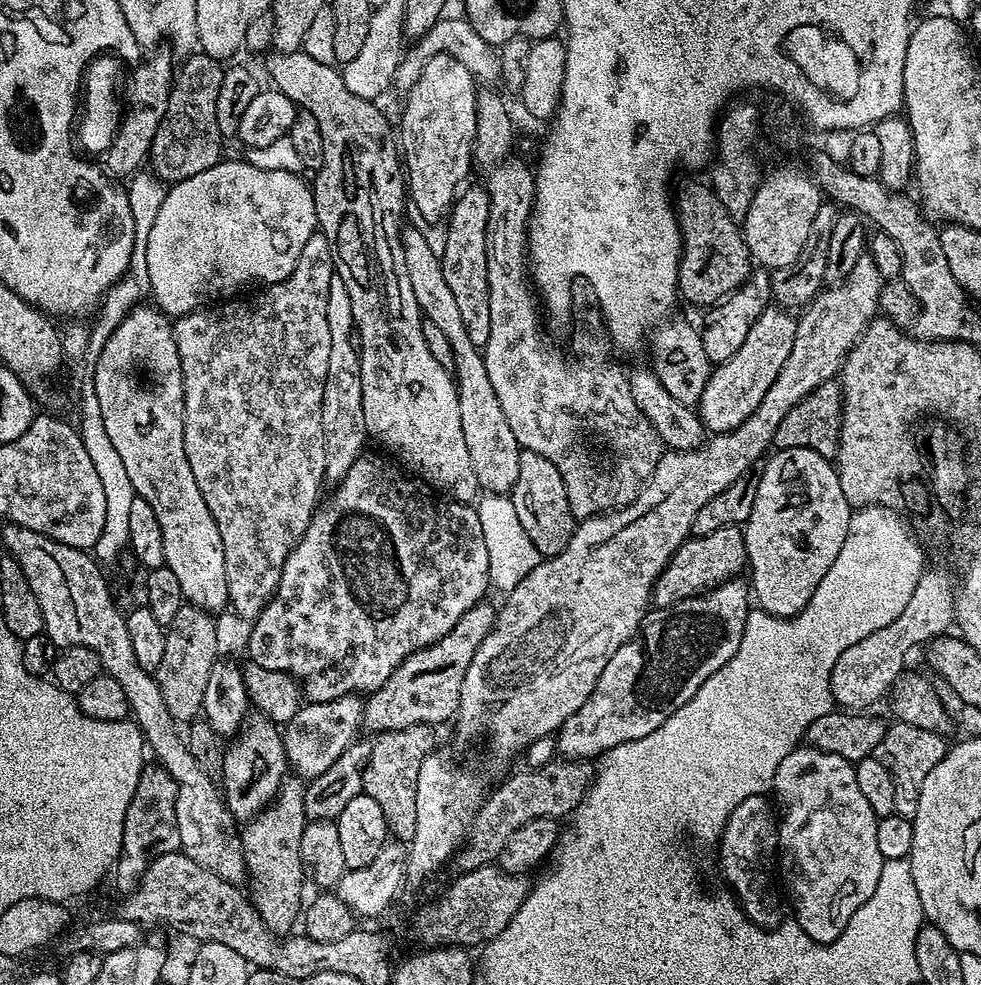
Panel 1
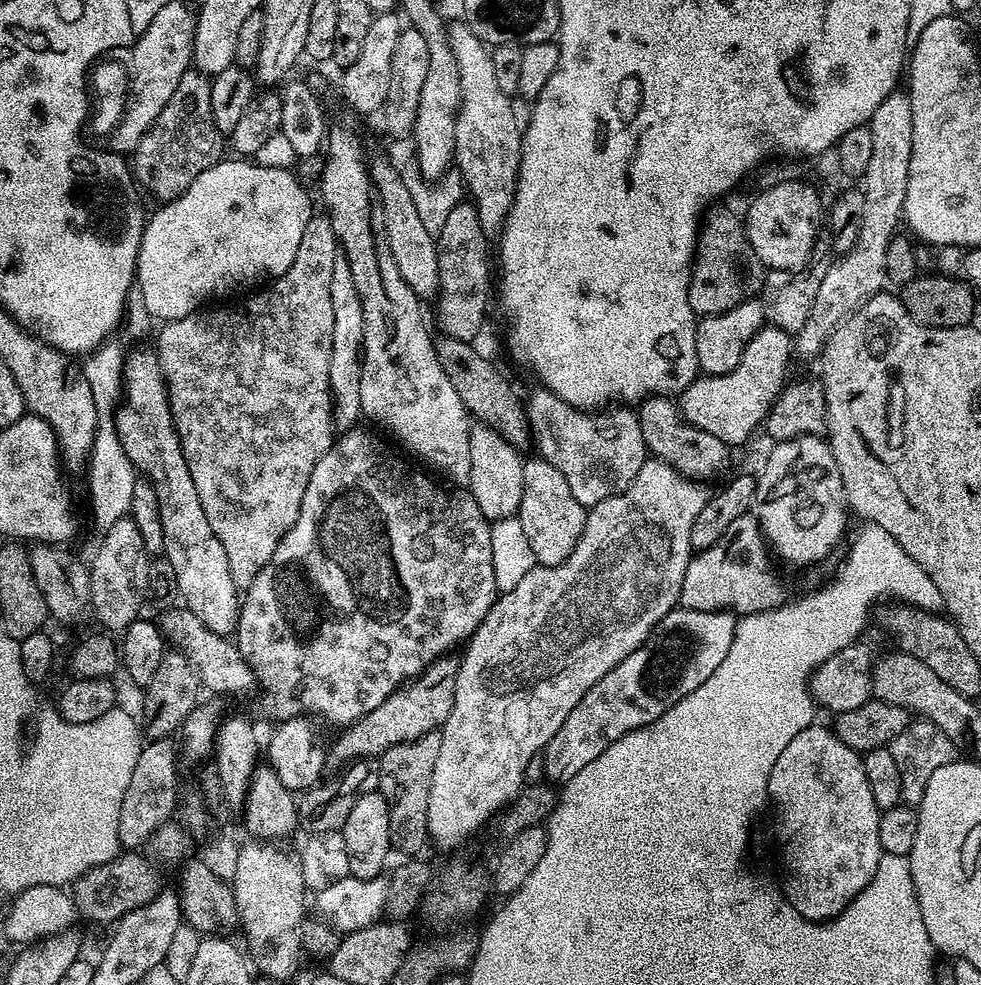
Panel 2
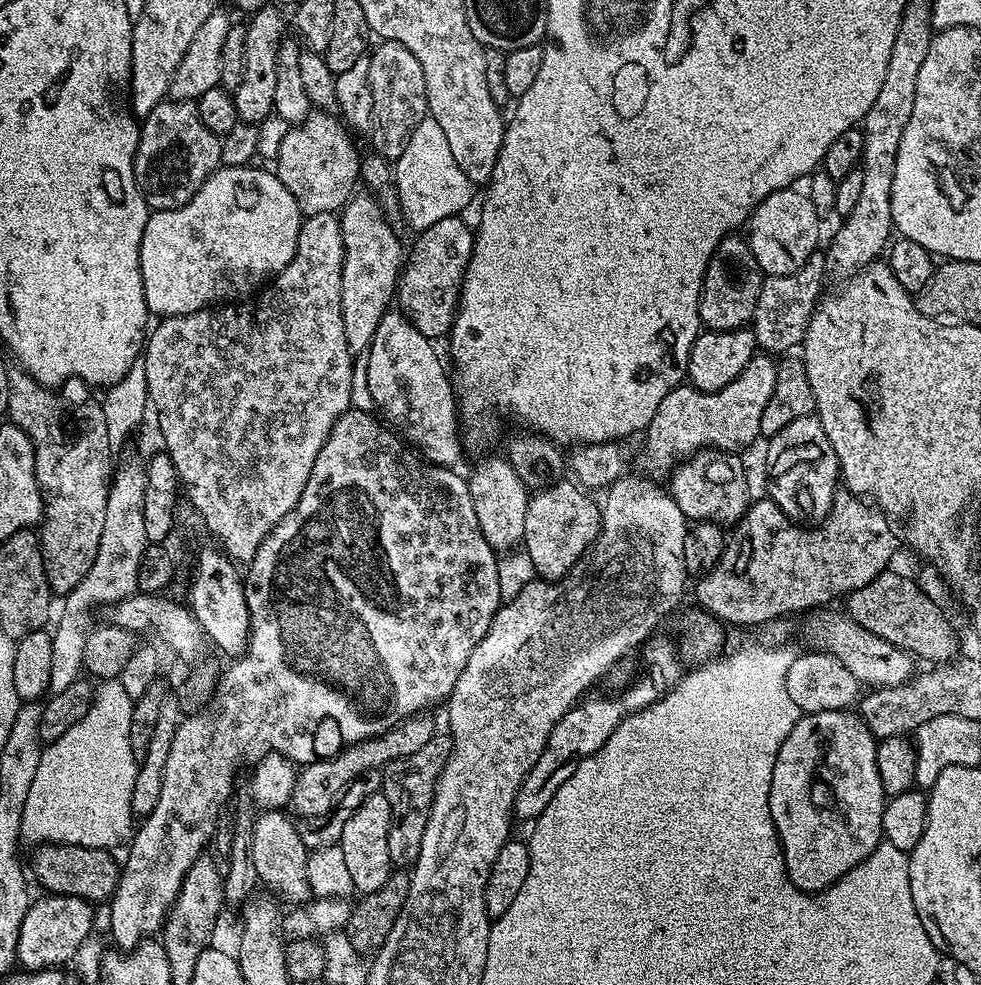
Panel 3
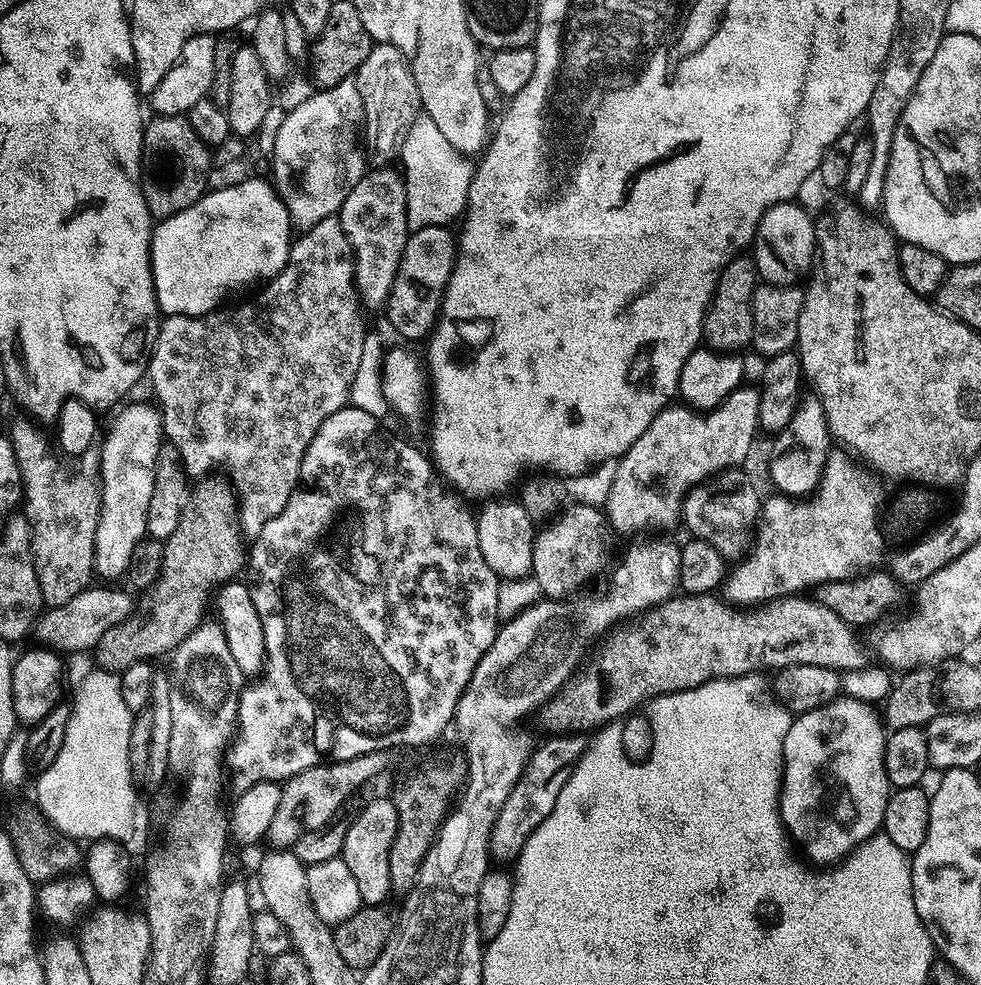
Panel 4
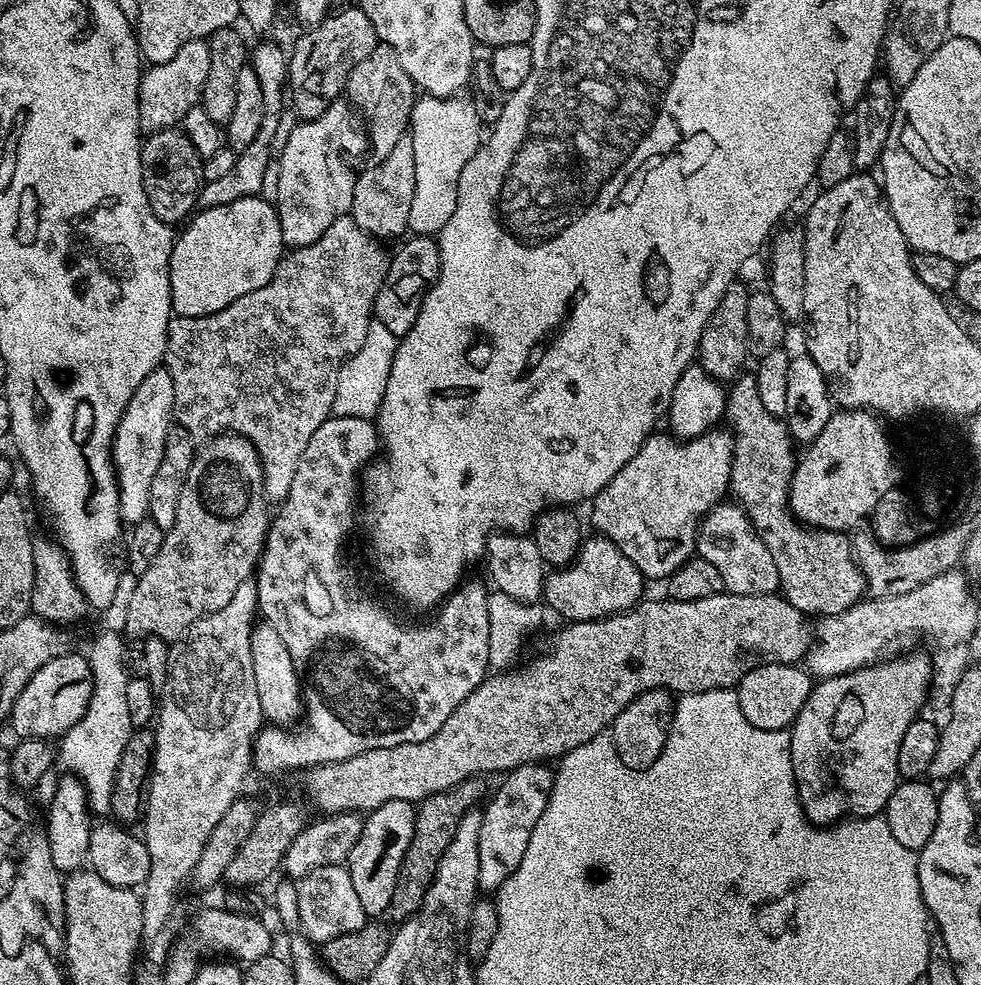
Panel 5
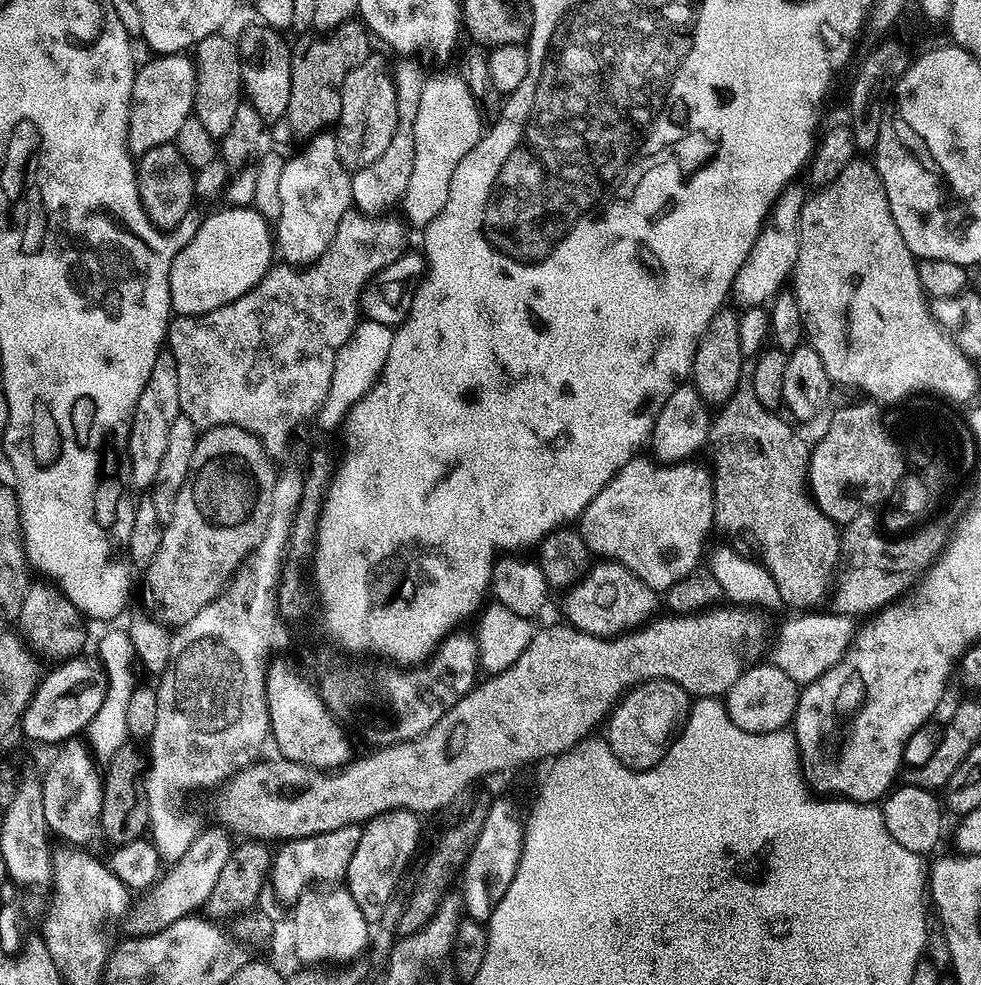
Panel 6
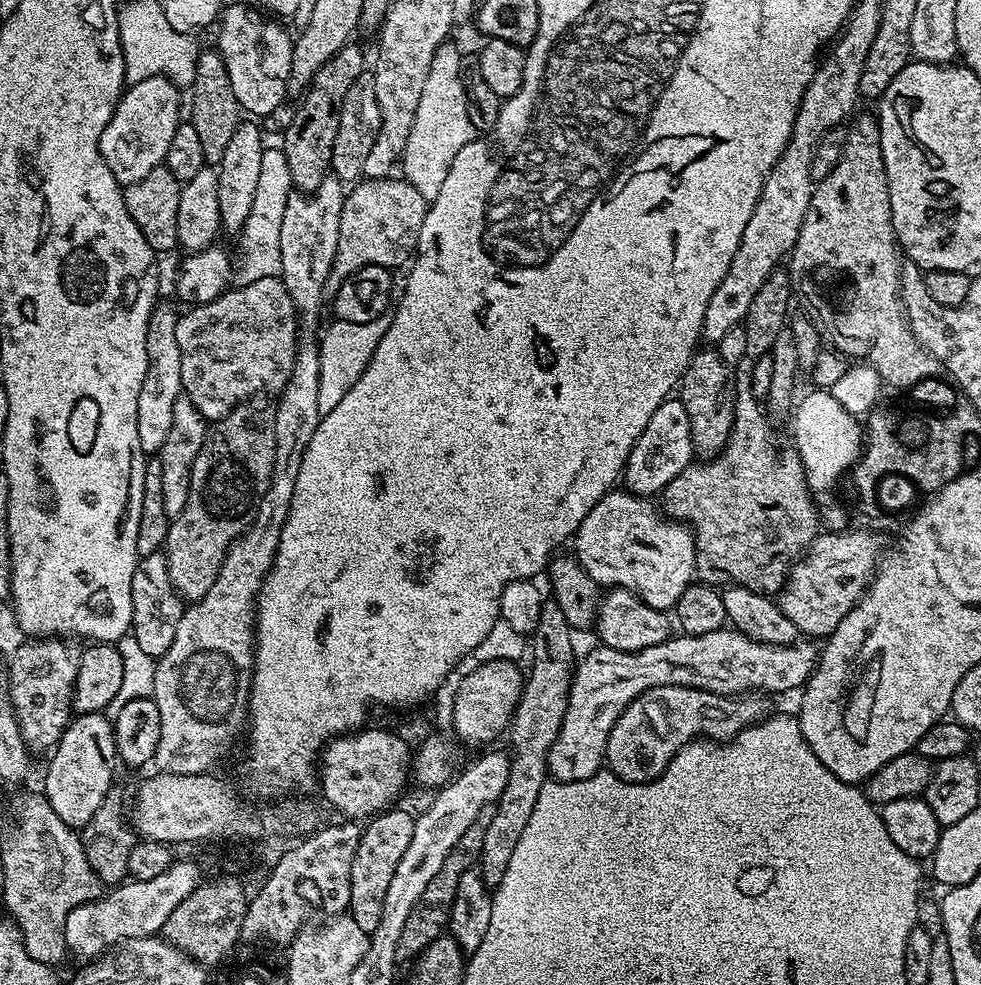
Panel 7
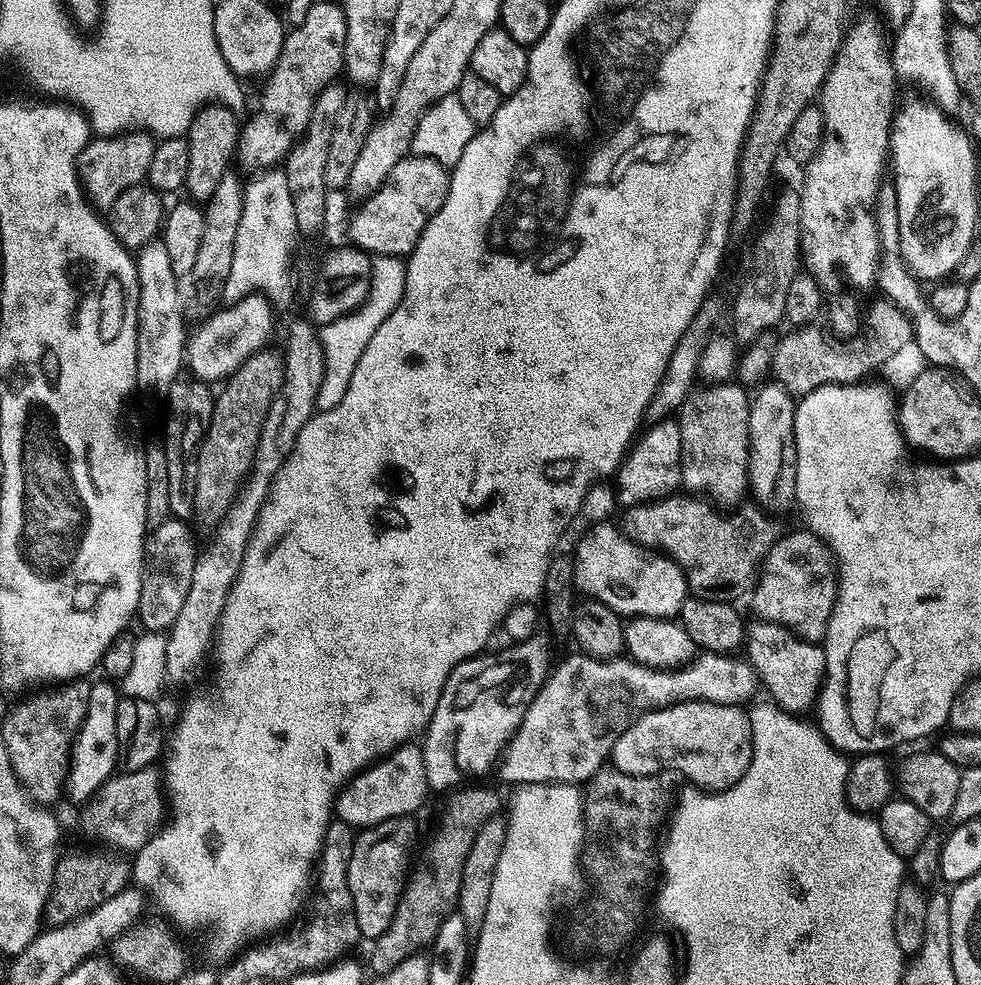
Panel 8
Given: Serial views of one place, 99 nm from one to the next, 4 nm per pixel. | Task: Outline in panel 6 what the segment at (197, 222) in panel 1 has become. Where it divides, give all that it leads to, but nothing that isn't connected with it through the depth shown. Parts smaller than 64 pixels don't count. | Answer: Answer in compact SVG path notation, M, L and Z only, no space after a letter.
M224 206L221 212L212 212L203 217L198 232L194 237L187 237L183 241L183 248L176 254L174 262L170 268L170 298L172 299L172 311L176 316L201 316L206 314L210 310L218 310L222 306L226 306L230 302L234 302L238 298L242 298L242 294L246 294L251 288L258 283L262 277L268 272L269 268L274 263L274 232L270 227L270 222L261 214L257 212L255 208L249 207L233 207Z

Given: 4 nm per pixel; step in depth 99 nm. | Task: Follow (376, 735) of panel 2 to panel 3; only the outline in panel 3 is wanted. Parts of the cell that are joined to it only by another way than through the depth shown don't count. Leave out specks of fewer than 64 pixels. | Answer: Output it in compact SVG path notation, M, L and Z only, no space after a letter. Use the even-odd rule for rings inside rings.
M421 714L403 720L395 728L383 732L369 740L361 740L359 744L349 744L343 750L323 758L317 758L313 764L305 764L297 771L290 808L300 818L323 818L335 809L340 796L363 772L371 768L383 769L392 760L406 758L406 754L414 754L426 746L432 737L437 735L438 728L431 720L431 715ZM340 796L340 797L339 797ZM293 808L293 809L292 809ZM296 812L297 813L296 813Z

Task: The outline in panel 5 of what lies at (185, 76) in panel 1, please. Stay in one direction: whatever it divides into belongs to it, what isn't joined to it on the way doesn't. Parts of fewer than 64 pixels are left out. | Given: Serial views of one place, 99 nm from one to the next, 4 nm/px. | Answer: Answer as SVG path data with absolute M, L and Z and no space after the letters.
M179 127L153 132L140 145L140 161L150 210L154 210L156 217L169 226L187 221L197 207L196 199L202 185L202 157L194 150L190 138L186 138Z

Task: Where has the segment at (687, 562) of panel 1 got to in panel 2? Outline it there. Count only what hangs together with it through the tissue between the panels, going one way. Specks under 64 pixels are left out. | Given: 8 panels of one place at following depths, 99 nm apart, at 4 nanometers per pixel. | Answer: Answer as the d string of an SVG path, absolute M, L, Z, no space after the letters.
M752 514L734 518L734 522L730 522L730 530L726 530L714 546L696 552L689 560L682 578L679 607L707 612L731 610L740 616L779 608L785 603L786 596L783 586L772 573L771 563L764 534L760 531L760 521Z

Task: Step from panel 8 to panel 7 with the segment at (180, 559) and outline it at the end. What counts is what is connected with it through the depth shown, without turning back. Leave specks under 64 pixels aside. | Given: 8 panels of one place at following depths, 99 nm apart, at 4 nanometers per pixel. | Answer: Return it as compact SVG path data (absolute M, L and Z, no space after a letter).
M163 551L137 559L134 578L130 578L130 602L132 603L132 627L130 634L146 654L159 658L170 650L178 622L182 622L185 601L176 593L174 582L170 582L170 566Z

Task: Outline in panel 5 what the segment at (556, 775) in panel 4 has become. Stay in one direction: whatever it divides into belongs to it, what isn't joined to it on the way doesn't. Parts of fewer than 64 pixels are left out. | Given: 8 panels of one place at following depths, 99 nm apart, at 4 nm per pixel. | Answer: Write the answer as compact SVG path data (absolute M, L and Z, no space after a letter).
M544 762L513 768L501 779L504 781L493 794L492 801L483 805L478 830L478 882L481 893L499 893L510 874L518 870L522 854L526 854L526 846L530 846L530 834L534 834L538 818L542 818L542 810L546 810L553 775L553 769Z

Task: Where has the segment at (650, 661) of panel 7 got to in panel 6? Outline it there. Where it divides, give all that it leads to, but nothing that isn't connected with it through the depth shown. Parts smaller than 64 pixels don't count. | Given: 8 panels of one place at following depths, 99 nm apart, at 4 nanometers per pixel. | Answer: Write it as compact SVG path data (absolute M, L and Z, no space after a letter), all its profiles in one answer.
M816 610L811 614L796 614L780 628L772 644L771 663L776 664L782 674L787 674L798 686L813 684L826 670L833 668L844 657L854 635L854 620L851 616Z

